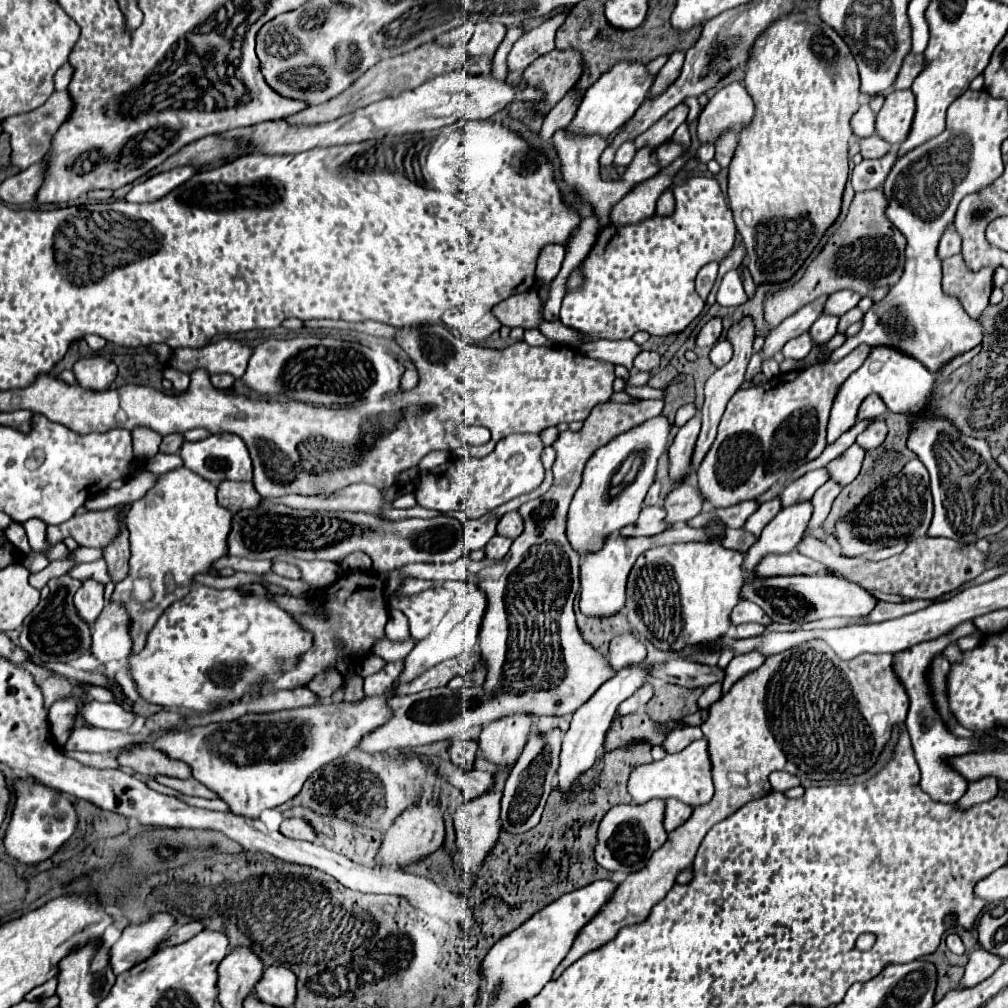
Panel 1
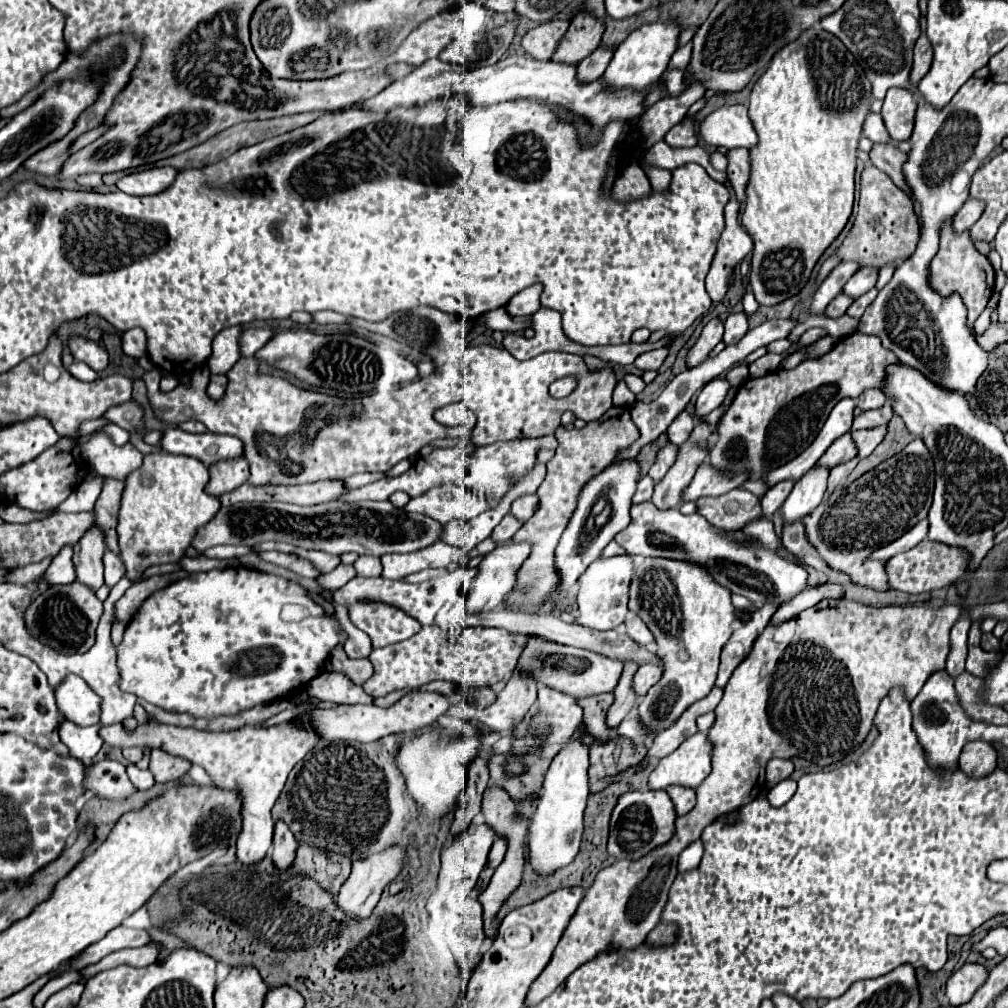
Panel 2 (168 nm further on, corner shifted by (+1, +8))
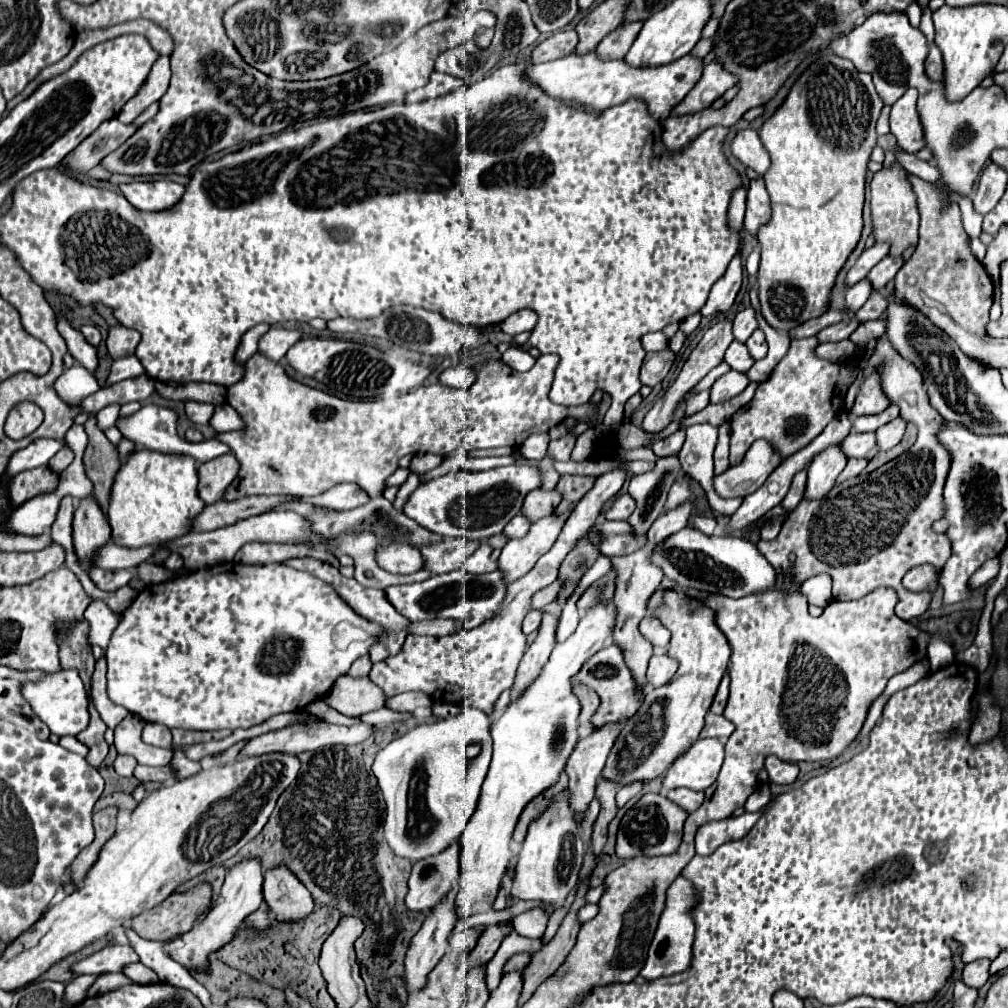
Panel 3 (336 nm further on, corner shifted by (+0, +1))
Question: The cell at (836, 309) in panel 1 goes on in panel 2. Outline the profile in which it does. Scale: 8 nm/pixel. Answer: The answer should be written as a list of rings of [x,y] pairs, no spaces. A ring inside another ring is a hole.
[[[860,268],[844,286],[844,294],[850,298],[858,298],[862,294],[866,294],[870,288],[874,288],[878,278],[878,270],[870,270],[870,268]]]

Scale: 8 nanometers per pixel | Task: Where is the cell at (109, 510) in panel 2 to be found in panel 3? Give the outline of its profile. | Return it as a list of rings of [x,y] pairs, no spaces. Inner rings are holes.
[[[89,415],[85,421],[85,431],[89,437],[89,445],[83,455],[85,475],[93,483],[93,495],[101,503],[103,509],[107,509],[107,497],[111,491],[111,481],[115,473],[119,471],[119,455],[115,445],[105,437],[105,433],[97,427],[95,415]]]

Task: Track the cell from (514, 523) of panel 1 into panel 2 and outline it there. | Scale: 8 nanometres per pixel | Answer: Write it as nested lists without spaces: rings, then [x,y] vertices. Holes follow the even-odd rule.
[[[528,494],[528,496],[522,496],[522,498],[518,498],[518,500],[512,502],[510,514],[512,514],[518,522],[526,522],[526,520],[534,514],[536,506],[538,506],[536,494]]]

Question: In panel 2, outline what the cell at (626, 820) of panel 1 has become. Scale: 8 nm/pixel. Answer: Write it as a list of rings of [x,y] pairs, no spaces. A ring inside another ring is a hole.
[[[644,790],[644,792],[626,792],[618,798],[612,818],[610,818],[610,836],[608,836],[608,854],[616,860],[638,860],[650,850],[666,844],[674,834],[674,804],[664,790]]]

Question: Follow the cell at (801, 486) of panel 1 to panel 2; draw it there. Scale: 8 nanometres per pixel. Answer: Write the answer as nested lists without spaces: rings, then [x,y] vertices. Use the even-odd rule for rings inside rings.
[[[850,434],[840,436],[826,452],[824,456],[816,462],[816,466],[824,466],[824,468],[834,468],[842,462],[848,462],[850,458],[854,458],[854,442],[850,438]]]

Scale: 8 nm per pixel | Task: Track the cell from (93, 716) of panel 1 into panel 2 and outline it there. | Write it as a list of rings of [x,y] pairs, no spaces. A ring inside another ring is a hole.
[[[70,674],[56,690],[56,702],[58,710],[64,714],[66,720],[72,720],[80,726],[88,724],[100,724],[100,710],[102,710],[102,698],[90,690],[90,686]]]

